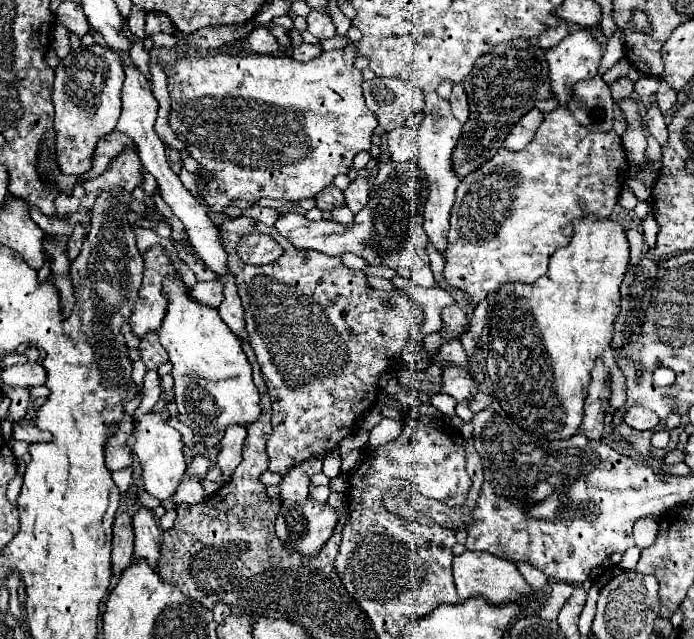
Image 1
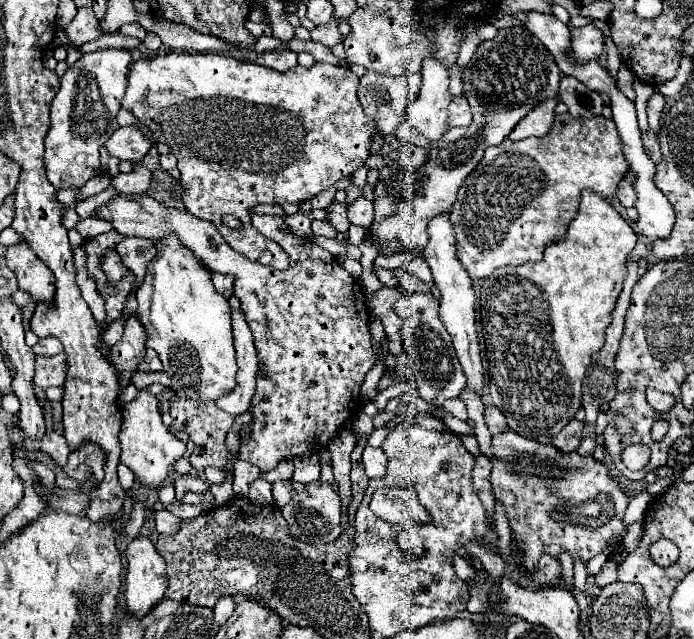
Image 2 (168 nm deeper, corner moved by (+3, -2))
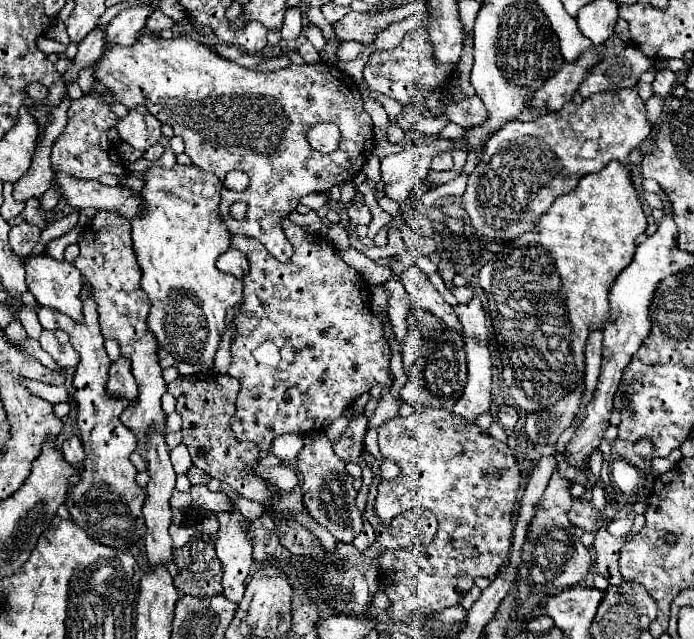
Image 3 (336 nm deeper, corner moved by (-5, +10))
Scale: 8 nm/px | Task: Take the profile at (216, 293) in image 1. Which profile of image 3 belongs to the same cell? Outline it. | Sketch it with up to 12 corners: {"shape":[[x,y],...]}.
{"shape":[[229,248],[219,260],[221,272],[243,278],[247,258],[243,252]]}

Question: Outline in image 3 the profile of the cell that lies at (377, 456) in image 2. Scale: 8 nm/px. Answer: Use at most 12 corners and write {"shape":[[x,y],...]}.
{"shape":[[381,458],[381,478],[391,480],[401,474],[397,462]]}

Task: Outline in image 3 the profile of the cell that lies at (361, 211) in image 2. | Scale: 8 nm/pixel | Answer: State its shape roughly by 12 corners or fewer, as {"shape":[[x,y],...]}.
{"shape":[[365,202],[349,206],[353,224],[369,224],[371,210]]}

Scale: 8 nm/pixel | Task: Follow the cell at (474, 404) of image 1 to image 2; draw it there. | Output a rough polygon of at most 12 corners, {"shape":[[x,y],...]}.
{"shape":[[485,408],[491,434],[507,430],[505,416],[497,408]]}

